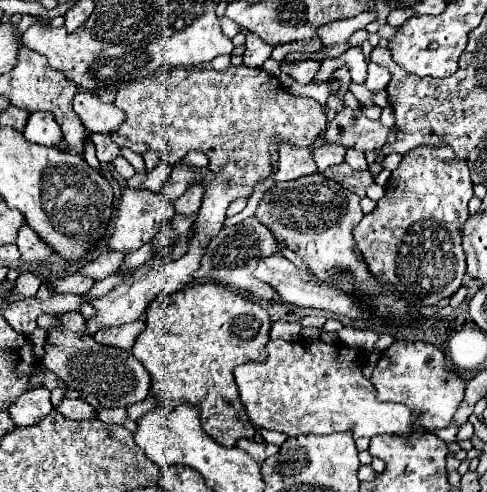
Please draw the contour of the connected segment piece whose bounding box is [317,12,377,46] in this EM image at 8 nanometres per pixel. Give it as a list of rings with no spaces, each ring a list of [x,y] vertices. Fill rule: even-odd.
[[[363,12],[355,18],[347,18],[347,20],[337,20],[333,24],[325,24],[325,28],[321,26],[317,32],[319,32],[319,40],[329,46],[329,44],[335,44],[335,42],[347,42],[349,36],[355,32],[355,30],[361,30],[365,28],[369,22],[375,22],[377,20],[377,14],[375,12]]]

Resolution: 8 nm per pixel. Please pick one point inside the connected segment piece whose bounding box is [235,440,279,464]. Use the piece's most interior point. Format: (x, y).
(259, 451)

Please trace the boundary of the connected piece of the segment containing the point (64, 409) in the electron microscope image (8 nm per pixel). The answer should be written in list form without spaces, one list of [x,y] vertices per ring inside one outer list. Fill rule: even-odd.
[[[63,398],[57,404],[57,410],[63,416],[73,418],[73,420],[91,420],[91,418],[95,418],[95,408],[87,400],[81,400],[81,398],[75,398],[75,400]]]

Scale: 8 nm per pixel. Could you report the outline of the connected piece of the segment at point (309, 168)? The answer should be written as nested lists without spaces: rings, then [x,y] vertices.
[[[291,144],[279,146],[279,168],[275,174],[275,182],[297,180],[301,176],[315,174],[315,160],[311,148],[295,148]]]

